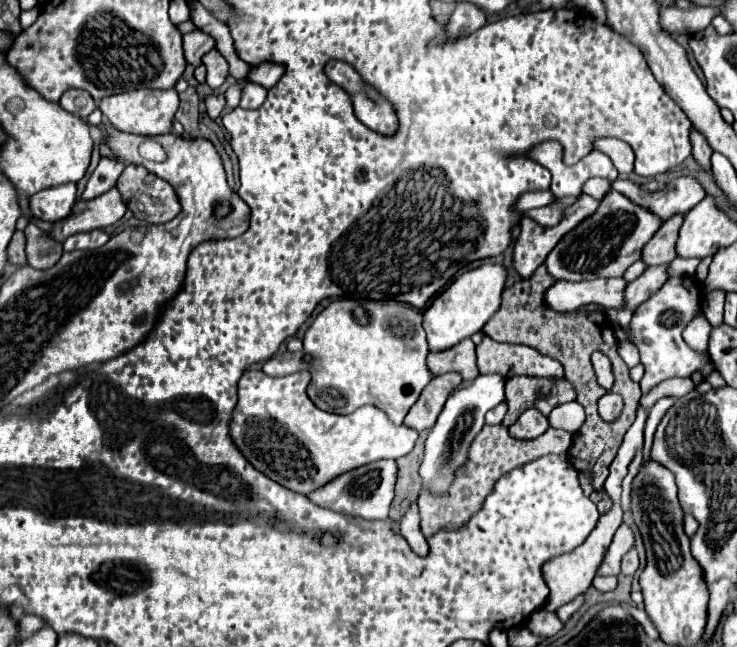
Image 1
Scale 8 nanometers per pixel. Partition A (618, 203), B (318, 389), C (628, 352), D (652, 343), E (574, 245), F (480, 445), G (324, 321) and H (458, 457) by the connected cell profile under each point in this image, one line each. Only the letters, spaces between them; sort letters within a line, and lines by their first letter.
A E
B G
C
D
F
H

